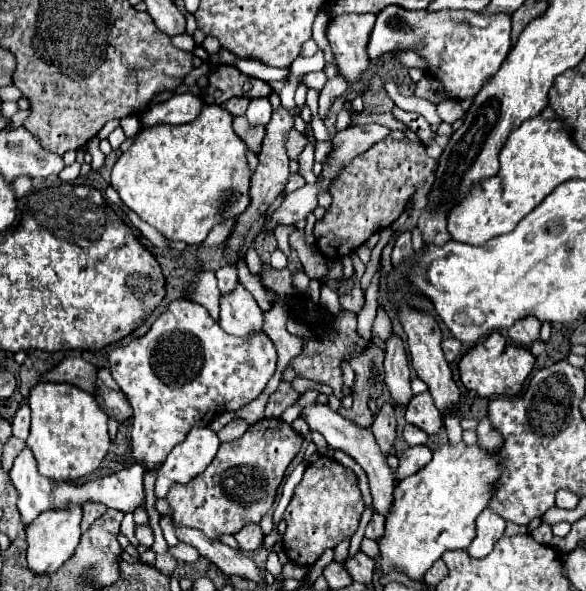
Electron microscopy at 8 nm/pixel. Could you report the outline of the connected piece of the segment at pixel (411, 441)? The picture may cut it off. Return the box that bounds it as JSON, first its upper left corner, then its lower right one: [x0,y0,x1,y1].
[403,424,429,446]

